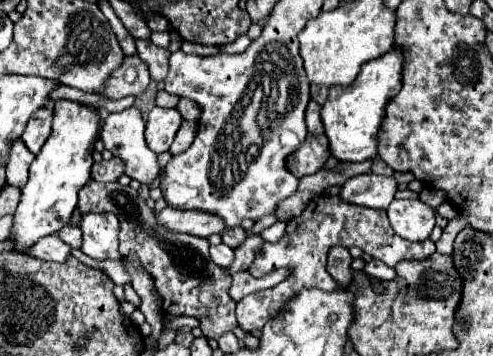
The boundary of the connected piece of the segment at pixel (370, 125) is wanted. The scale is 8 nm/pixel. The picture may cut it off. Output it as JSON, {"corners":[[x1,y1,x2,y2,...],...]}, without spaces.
{"corners":[[390,50,362,66,352,86,332,86,322,106,322,122,330,140,330,152,342,162,362,162,378,154,378,130,386,116,386,102,402,88,402,50]]}

